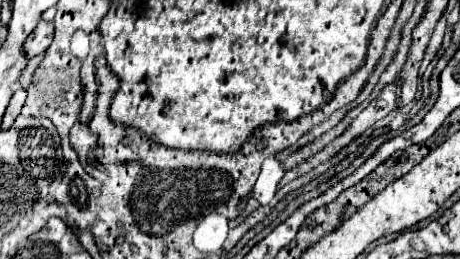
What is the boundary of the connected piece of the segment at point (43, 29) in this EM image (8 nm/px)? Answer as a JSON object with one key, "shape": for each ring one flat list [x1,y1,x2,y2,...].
{"shape":[[41,20,39,26,31,32,31,36,27,36,27,40,25,40,25,52,27,52,29,58,33,58,37,54,43,54,49,48,49,44,53,40,53,28,55,28,53,22]]}

